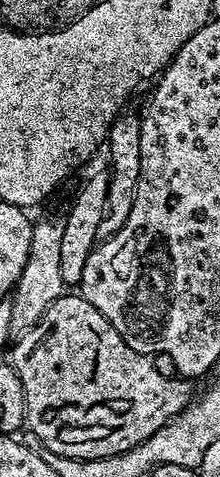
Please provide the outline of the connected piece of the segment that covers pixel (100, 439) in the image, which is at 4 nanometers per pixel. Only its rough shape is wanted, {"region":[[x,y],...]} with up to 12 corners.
{"region":[[81,295],[39,369],[67,381],[35,405],[29,429],[80,460],[117,456],[191,404],[192,382],[165,378]]}

